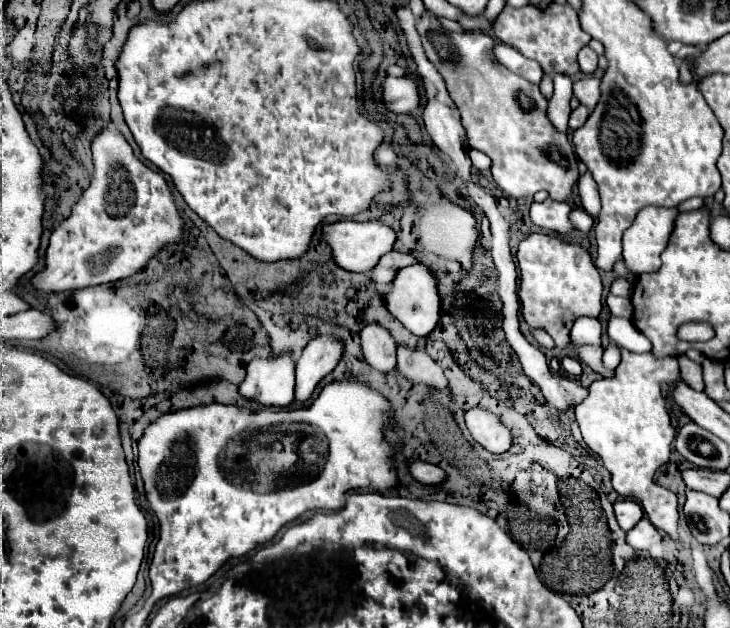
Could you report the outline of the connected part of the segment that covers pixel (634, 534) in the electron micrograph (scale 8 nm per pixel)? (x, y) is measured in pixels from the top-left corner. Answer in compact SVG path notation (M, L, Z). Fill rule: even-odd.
M646 516L628 532L626 538L634 550L648 550L650 546L662 542L660 532L650 524L650 520Z

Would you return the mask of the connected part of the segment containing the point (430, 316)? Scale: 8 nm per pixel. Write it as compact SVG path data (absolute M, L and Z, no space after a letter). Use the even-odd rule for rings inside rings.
M414 264L402 268L394 278L394 288L386 294L386 308L394 318L398 318L414 336L428 336L440 320L440 294L438 280L434 272L424 264Z

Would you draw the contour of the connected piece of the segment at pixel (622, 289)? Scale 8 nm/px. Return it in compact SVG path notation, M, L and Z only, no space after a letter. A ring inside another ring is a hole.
M617 278L611 285L610 293L621 296L630 297L632 294L633 285L626 281L624 278Z

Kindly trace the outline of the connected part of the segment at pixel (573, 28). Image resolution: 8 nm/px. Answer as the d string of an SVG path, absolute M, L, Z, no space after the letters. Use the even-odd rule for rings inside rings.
M552 2L544 10L536 6L522 6L522 8L506 6L494 24L494 34L498 40L514 46L526 58L536 60L546 74L560 72L566 76L578 74L580 66L576 62L576 54L580 52L582 46L586 46L592 40L590 34L582 32L578 24L578 14L568 2L566 4Z

